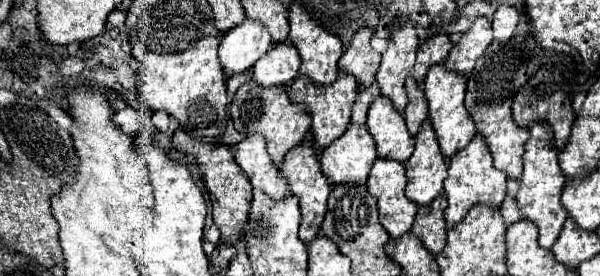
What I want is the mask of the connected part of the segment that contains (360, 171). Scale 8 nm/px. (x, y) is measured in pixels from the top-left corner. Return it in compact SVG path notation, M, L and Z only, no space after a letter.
M350 123L346 133L332 141L320 155L320 167L330 185L364 185L376 161L374 139L364 125Z

